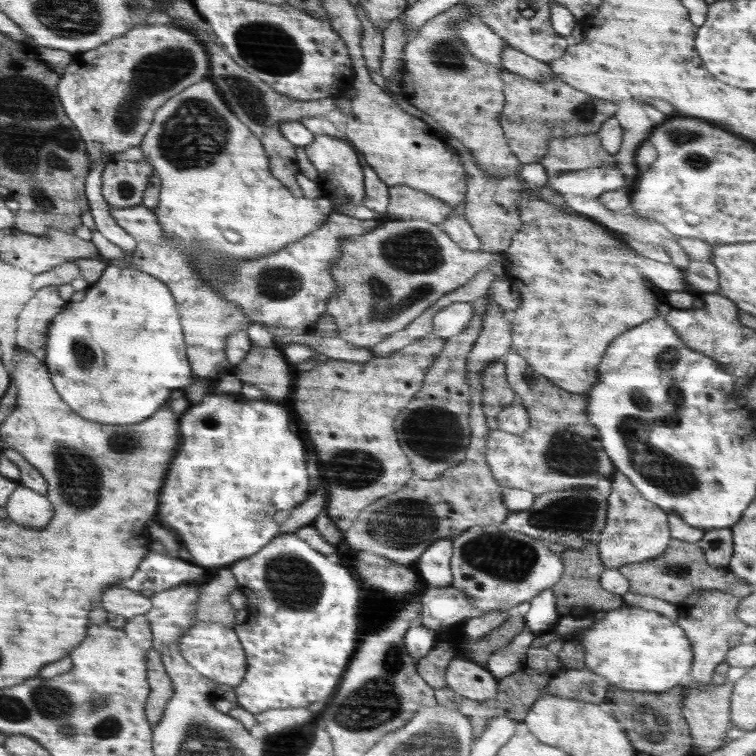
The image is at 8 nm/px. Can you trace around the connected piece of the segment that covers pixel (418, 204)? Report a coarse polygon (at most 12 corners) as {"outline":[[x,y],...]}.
{"outline":[[406,185],[389,187],[386,216],[440,225],[452,206]]}

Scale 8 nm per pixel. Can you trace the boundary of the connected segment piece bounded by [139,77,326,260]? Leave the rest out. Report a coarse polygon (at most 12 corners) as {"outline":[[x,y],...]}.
{"outline":[[211,80],[154,111],[152,213],[256,259],[315,234]]}

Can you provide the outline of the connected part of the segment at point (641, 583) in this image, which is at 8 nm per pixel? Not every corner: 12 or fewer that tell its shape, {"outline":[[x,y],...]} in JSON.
{"outline":[[697,543],[621,566],[631,593],[675,605],[698,590],[741,599],[755,589],[710,566]]}

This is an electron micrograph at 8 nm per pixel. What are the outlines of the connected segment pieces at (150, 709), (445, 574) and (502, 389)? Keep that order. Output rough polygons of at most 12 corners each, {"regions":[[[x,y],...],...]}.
{"regions":[[[147,652],[150,692],[146,718],[152,727],[174,696],[160,653]],[[440,538],[415,567],[430,587],[453,586],[453,544]],[[497,360],[480,372],[485,418],[496,416],[517,399]]]}

